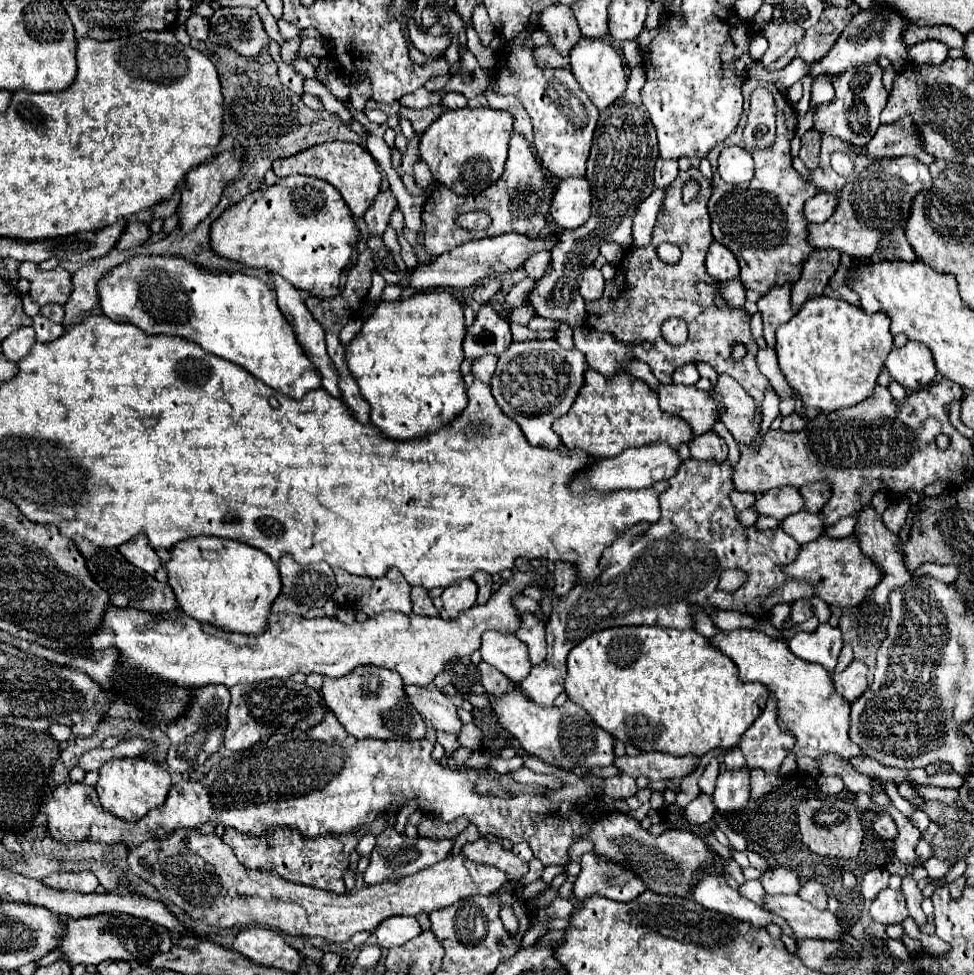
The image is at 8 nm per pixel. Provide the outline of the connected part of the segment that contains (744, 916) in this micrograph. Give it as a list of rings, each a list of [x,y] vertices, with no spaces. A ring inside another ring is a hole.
[[[702,875],[698,885],[694,887],[694,899],[710,911],[734,917],[742,923],[752,923],[758,929],[764,929],[770,923],[776,923],[783,933],[796,939],[783,918],[766,913],[756,903],[742,897],[736,889],[732,889],[726,883],[726,879],[722,875]]]

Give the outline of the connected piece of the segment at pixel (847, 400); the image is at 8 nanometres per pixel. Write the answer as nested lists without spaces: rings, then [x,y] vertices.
[[[834,297],[808,299],[802,309],[776,331],[776,353],[780,371],[800,395],[804,407],[836,411],[852,407],[874,391],[876,379],[892,349],[890,317],[886,313],[866,315]]]

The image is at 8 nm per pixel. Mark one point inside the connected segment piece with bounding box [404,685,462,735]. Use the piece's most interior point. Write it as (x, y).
(430, 703)

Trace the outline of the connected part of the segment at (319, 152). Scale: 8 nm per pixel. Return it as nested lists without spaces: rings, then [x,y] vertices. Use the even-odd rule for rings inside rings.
[[[342,141],[314,145],[292,157],[276,159],[272,169],[278,177],[288,177],[288,175],[300,173],[300,175],[318,177],[322,181],[328,181],[332,187],[336,187],[340,191],[342,199],[346,201],[346,205],[350,207],[350,211],[356,219],[364,217],[368,207],[376,201],[376,195],[380,193],[380,183],[382,183],[382,173],[380,173],[380,167],[376,165],[374,157],[362,145],[342,143]]]

